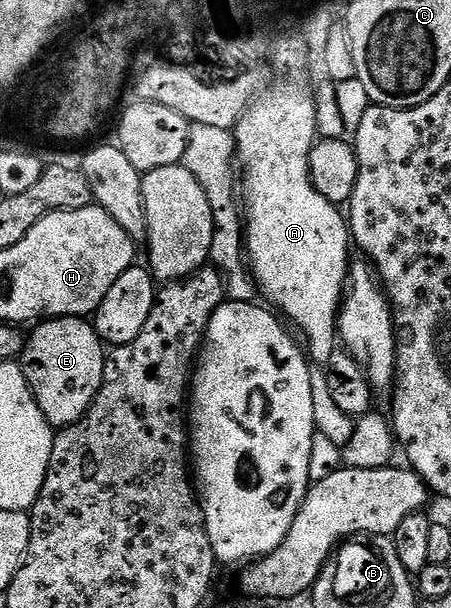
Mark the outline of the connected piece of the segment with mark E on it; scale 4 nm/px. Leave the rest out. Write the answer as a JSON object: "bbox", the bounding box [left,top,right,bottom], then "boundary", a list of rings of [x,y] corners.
{"bbox":[21,315,107,428],"boundary":[[[74,315],[36,322],[30,331],[21,356],[25,381],[52,428],[71,427],[90,409],[101,389],[107,364],[105,344],[86,318]]]}

